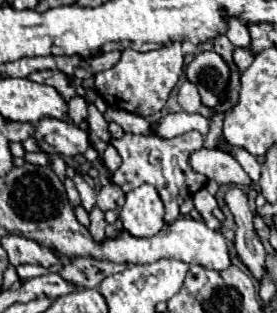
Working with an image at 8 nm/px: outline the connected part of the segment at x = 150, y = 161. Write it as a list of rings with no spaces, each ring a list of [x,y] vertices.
[[[88,105],[88,125],[90,125],[90,131],[94,131],[102,141],[112,143],[118,149],[118,153],[122,151],[122,167],[110,175],[112,183],[120,185],[126,193],[132,191],[132,187],[138,187],[142,183],[154,185],[166,207],[166,217],[164,217],[166,223],[172,223],[180,213],[178,195],[188,195],[188,189],[204,187],[206,177],[192,171],[192,167],[188,163],[190,153],[196,149],[202,149],[202,143],[204,143],[204,139],[198,131],[188,131],[174,139],[164,139],[164,137],[156,135],[152,129],[146,135],[124,135],[122,139],[112,139],[108,133],[108,123],[106,123],[104,115],[94,105]]]

